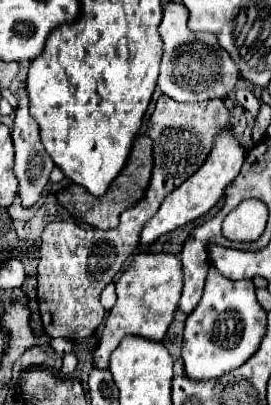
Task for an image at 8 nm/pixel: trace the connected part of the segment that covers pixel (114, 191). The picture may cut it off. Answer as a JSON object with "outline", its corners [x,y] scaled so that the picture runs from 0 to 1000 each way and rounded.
{"outline":[[[506,336],[483,365],[483,380],[469,390],[461,415],[439,425],[439,435],[410,449],[410,459],[395,464],[395,474],[380,484],[336,484],[306,459],[292,454],[255,454],[247,464],[210,474],[210,494],[218,504],[292,548],[314,548],[343,563],[373,563],[373,568],[402,568],[424,563],[439,553],[439,528],[491,509],[535,474],[542,454],[550,454],[550,415],[565,410],[557,395],[557,346],[542,336]]]}

